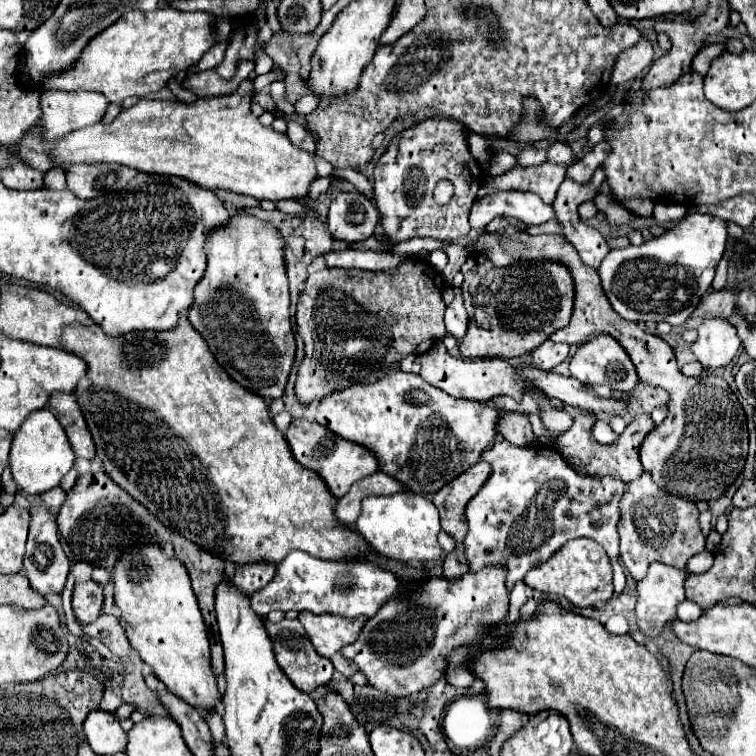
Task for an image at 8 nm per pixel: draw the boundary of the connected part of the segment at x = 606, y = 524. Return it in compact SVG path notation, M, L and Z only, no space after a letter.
M497 439L495 445L483 453L483 459L491 463L493 473L465 509L467 515L467 537L465 537L465 555L471 571L479 571L485 565L505 565L507 567L507 589L513 589L517 581L525 577L529 569L553 557L567 541L577 537L589 537L597 541L615 563L619 557L619 499L623 495L625 483L611 477L579 475L573 471L567 461L553 447L517 447L507 439Z

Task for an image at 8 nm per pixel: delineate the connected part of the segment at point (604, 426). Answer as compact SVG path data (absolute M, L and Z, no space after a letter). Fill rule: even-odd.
M597 421L597 423L595 423L595 427L593 427L593 437L595 437L599 443L603 443L603 445L611 445L611 443L615 443L615 439L619 439L619 435L611 431L611 427L609 427L607 421Z

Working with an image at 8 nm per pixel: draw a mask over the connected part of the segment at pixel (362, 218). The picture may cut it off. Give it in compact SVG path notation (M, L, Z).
M341 191L329 205L327 225L335 239L345 243L367 239L375 233L379 211L363 193Z

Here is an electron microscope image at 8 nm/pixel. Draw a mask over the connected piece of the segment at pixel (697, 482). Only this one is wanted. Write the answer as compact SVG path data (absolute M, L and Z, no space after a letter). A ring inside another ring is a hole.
M507 227L499 233L493 233L493 235L481 235L477 245L475 245L475 251L483 251L495 267L507 267L511 265L511 259L555 259L555 261L561 261L565 263L569 269L571 269L571 275L575 279L575 309L573 309L573 315L571 315L571 321L567 327L555 331L551 335L551 341L563 341L563 343L569 343L569 345L575 345L575 343L583 343L595 335L601 335L601 333L607 333L611 337L615 337L621 347L627 351L627 355L631 357L635 369L637 369L637 375L639 375L639 381L645 383L645 385L653 385L653 387L663 387L667 393L669 393L669 403L667 403L667 419L657 425L643 441L641 445L641 463L643 463L643 469L651 473L653 481L663 487L667 493L675 495L675 497L681 497L681 499L687 499L687 493L691 491L693 495L697 495L695 491L701 489L703 485L707 487L715 487L721 495L737 481L737 477L743 473L745 469L745 459L747 459L747 449L749 449L749 433L747 433L747 427L741 425L741 423L729 423L729 413L735 413L735 415L743 415L743 409L741 409L741 403L737 399L737 395L731 391L729 383L723 379L723 377L717 377L717 375L711 375L711 373L703 373L701 377L685 377L679 367L677 367L677 361L675 361L675 355L671 351L671 347L659 339L657 335L653 333L647 333L639 327L639 323L631 323L631 321L625 321L625 319L619 319L619 315L615 315L615 311L611 311L611 303L607 303L607 297L603 293L603 287L599 283L599 273L591 267L587 267L575 247L571 247L561 235L527 235L527 233L521 233L517 227Z

